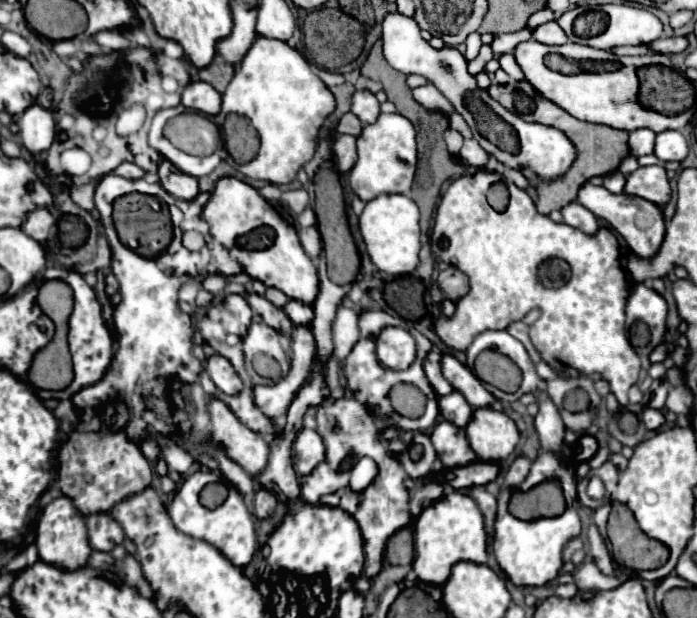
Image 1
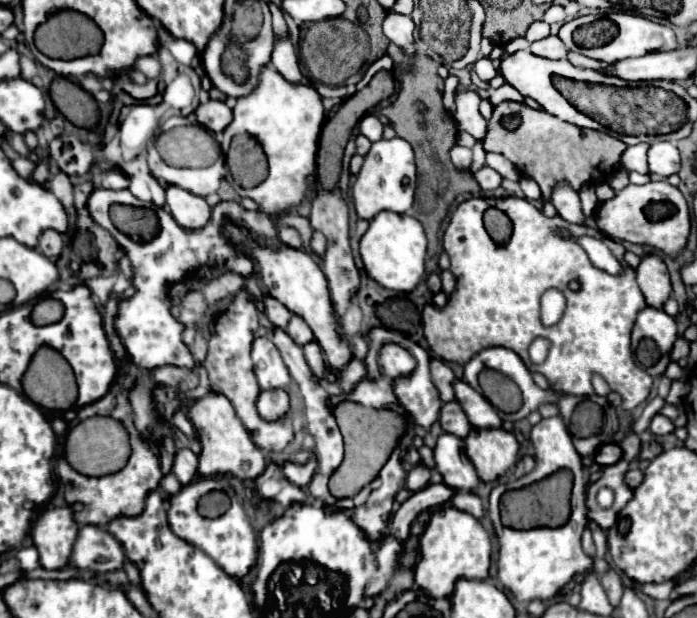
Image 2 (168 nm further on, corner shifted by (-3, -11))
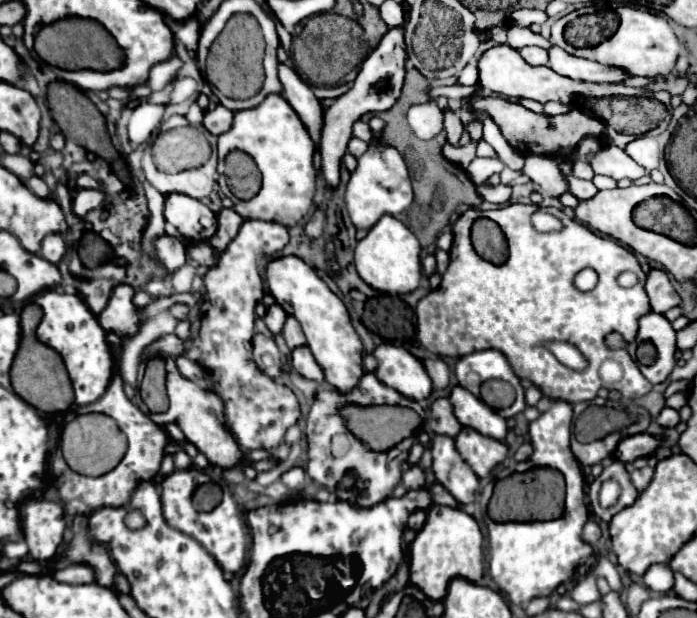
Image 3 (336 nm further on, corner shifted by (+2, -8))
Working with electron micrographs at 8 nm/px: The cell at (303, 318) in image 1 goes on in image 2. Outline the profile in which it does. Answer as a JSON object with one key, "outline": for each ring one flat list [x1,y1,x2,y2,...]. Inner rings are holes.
{"outline":[[297,314,291,316,289,326,287,326,287,334,289,334,299,346,303,346,303,344,315,340,313,330,311,330,311,328,305,324,305,320,301,320,301,316,297,316]]}

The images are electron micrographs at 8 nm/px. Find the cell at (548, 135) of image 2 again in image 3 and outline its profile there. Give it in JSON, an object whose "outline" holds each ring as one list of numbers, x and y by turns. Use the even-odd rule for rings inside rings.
{"outline":[[470,97,470,109,488,113,494,119,494,123,498,125,504,139,516,151,520,151,524,155,536,153,536,155,564,155,564,157,570,157,570,153,574,151,574,147,578,145,578,141,584,135,594,135,594,137,602,135,602,141,606,137,606,125,600,119,588,115,586,111,582,111,578,107,574,107,568,115,544,117,544,115,528,111,526,107,522,107,518,103,510,103,502,97]]}

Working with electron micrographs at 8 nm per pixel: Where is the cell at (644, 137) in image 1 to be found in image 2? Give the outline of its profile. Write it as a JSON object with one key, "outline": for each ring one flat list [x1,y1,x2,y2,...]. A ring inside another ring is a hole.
{"outline":[[647,142,629,146,629,148,623,152,623,156,621,156,621,168,619,168,619,170,645,174,645,172,647,172,647,150,649,150,649,144,647,144]]}

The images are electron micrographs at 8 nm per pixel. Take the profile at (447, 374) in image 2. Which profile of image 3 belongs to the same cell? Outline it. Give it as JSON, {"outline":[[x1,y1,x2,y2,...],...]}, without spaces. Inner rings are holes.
{"outline":[[434,357,434,359,424,359,422,361,432,383,434,383,434,389,444,389,448,387,448,381,450,381,450,369,448,365,440,359,440,357]]}

